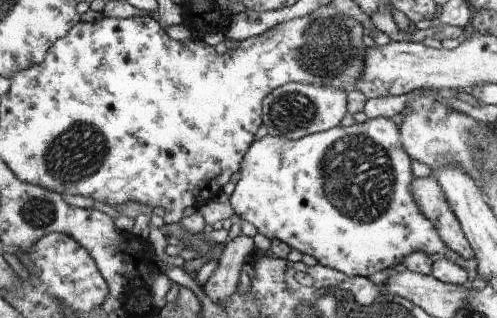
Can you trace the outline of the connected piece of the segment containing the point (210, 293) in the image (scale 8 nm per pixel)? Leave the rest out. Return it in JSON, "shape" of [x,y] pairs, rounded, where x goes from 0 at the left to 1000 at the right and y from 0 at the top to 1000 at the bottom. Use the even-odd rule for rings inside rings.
{"shape":[[[487,733],[467,755],[459,752],[453,770],[439,843],[408,899],[410,925],[427,950],[451,950],[477,915],[487,833],[513,777],[509,748]]]}

